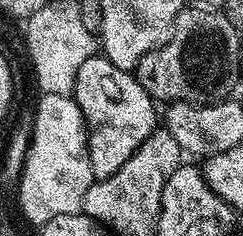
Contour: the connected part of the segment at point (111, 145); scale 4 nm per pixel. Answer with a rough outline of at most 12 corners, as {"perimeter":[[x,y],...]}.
{"perimeter":[[104,55],[72,94],[92,175],[116,175],[159,128],[153,97]]}

